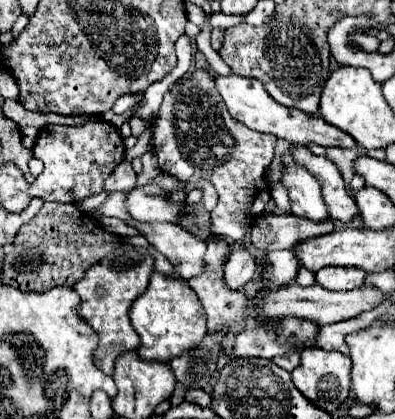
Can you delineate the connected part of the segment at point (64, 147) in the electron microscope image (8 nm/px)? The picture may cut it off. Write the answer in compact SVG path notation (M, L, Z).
M87 121L83 125L47 125L39 129L33 155L45 163L45 169L29 187L31 197L41 197L43 201L77 203L103 191L103 181L123 161L125 145L119 129L107 121Z

